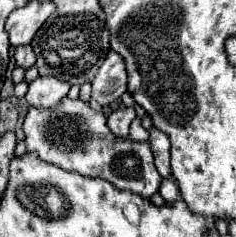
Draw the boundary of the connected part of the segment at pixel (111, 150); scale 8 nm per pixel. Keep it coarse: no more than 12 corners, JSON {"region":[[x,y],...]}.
{"region":[[66,97],[30,107],[28,151],[150,199],[148,143],[110,135],[104,113]]}

